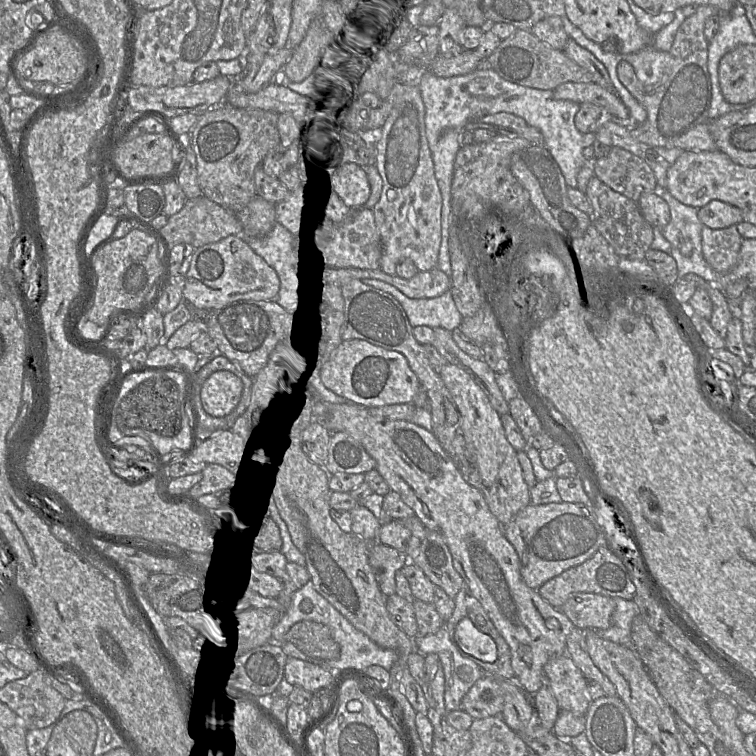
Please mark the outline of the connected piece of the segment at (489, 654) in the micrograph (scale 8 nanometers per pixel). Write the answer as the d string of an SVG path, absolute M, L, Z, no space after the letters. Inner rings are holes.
M464 617L453 632L453 641L464 657L477 658L484 662L494 662L497 657L497 645L494 639L480 631L473 621Z

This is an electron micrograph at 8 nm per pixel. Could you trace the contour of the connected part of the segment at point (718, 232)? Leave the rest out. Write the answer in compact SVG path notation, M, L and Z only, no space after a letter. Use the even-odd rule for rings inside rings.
M703 225L702 253L706 262L718 273L729 272L737 262L743 238L736 225L711 229Z

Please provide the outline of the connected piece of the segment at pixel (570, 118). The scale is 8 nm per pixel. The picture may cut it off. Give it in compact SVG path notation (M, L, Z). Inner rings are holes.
M486 65L471 73L452 77L439 77L427 71L419 80L419 88L425 106L426 137L442 195L443 218L451 219L451 185L455 158L461 148L461 133L469 121L485 115L512 113L538 128L544 137L544 146L558 163L567 186L578 188L577 175L588 163L583 150L596 141L594 134L583 134L575 125L580 104L555 99L553 90L540 90L507 81Z

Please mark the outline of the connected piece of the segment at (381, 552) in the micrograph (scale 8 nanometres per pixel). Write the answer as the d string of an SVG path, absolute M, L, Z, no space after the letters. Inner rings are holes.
M380 542L369 543L369 563L380 590L386 596L396 593L395 574L409 561L405 552Z

